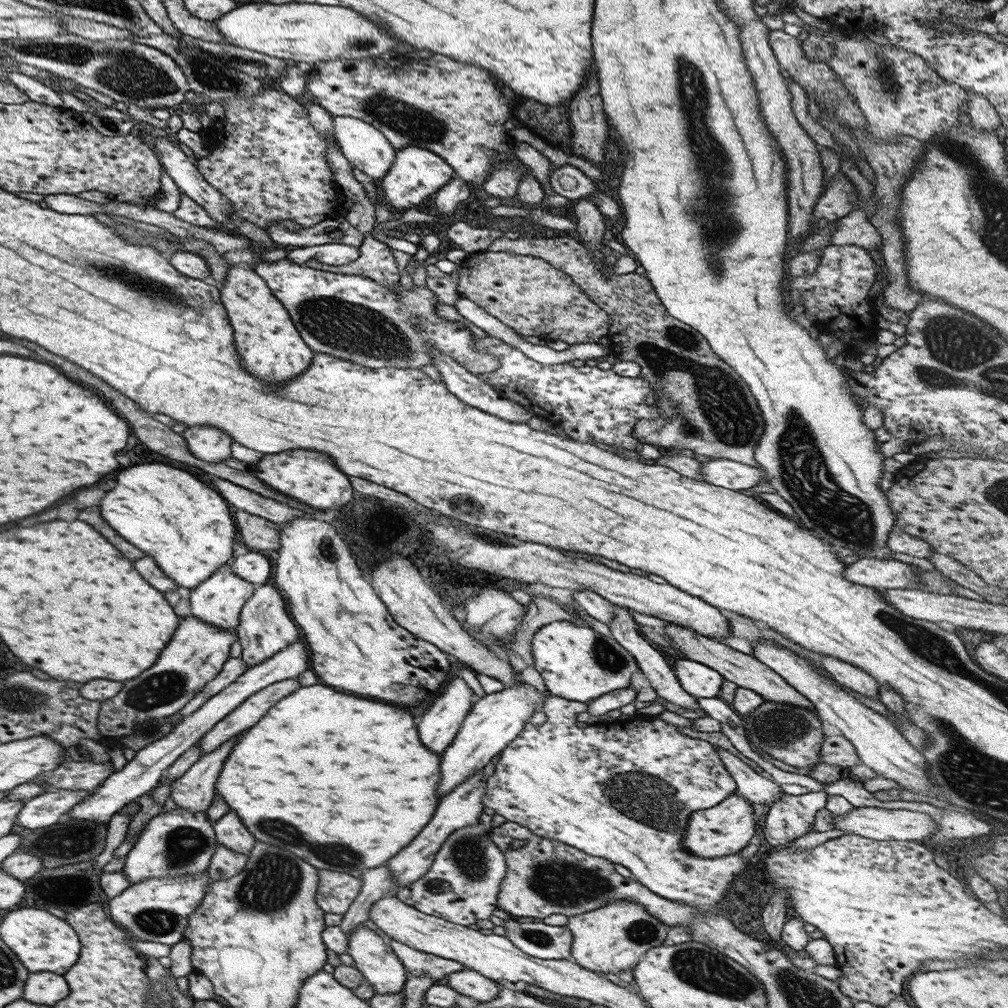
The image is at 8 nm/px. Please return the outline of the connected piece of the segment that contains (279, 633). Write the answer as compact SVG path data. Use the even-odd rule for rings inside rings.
M267 583L255 586L251 596L241 607L235 632L236 640L239 640L241 646L240 660L249 667L272 658L275 652L293 644L299 636L279 592L274 586Z

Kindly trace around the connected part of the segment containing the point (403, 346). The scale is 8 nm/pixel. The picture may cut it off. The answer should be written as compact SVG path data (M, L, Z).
M287 259L269 263L260 261L251 269L264 280L273 296L283 305L301 340L313 352L323 352L323 354L349 360L365 368L399 367L421 370L421 366L433 366L431 355L427 351L433 348L453 358L459 366L463 366L472 375L487 374L499 368L499 361L491 353L485 353L473 347L473 335L463 323L445 320L435 314L433 308L438 300L435 293L427 287L413 285L406 290L400 283L397 283L395 291L391 291L369 277L331 273L305 267L305 265L297 265Z

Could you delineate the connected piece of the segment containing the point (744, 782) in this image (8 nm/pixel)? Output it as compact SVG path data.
M715 745L715 752L721 758L725 770L729 772L736 784L736 793L739 793L749 803L766 804L771 806L773 801L783 797L783 790L780 786L770 781L748 765L743 763L737 756L723 750Z

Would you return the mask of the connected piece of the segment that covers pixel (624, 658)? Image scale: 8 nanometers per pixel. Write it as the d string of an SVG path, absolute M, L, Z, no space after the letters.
M565 620L545 624L533 634L531 656L533 668L541 676L550 698L557 696L586 704L605 693L631 687L631 676L638 670L635 659L613 637L604 636L588 626L576 626Z

